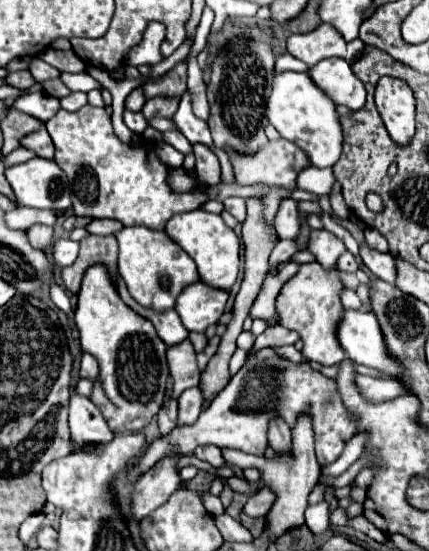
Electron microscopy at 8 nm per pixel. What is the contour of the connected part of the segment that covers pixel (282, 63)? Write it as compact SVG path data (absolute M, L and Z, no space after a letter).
M284 52L276 58L274 72L286 72L286 70L294 70L294 72L306 72L308 68L294 56L290 56L290 52Z

